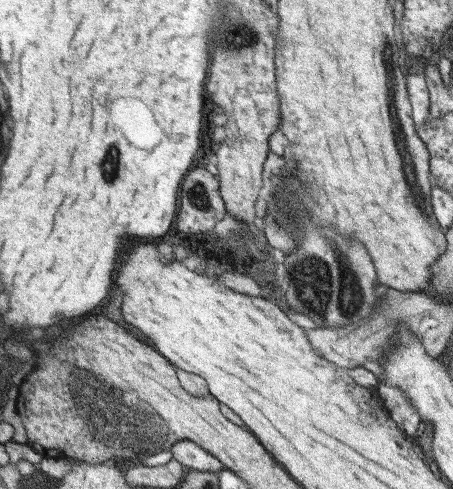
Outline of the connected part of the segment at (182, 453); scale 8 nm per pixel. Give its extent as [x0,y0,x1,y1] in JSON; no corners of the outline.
[170,440,225,473]

